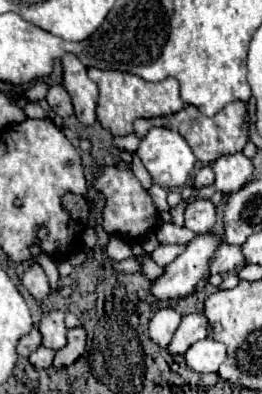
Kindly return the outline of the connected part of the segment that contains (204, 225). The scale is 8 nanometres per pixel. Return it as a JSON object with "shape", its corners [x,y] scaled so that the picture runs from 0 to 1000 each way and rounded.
{"shape":[[[748,503],[710,523],[702,538],[710,579],[725,579],[748,594],[802,589],[824,569],[824,523],[786,503]]]}

